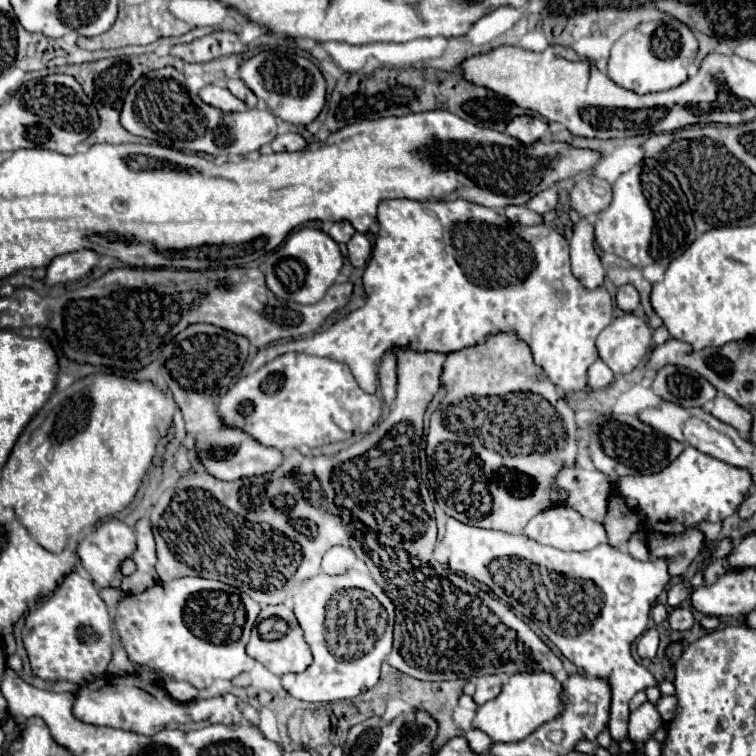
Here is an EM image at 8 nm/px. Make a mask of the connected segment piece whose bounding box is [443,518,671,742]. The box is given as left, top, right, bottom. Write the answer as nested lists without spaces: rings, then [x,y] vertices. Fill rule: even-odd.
[[[455,518],[447,520],[443,544],[449,552],[447,566],[453,574],[461,572],[473,582],[485,584],[489,592],[495,594],[499,600],[507,602],[519,614],[531,618],[539,626],[539,630],[561,650],[561,654],[577,668],[583,668],[589,676],[609,680],[613,696],[609,732],[615,742],[625,740],[629,722],[629,700],[647,686],[659,686],[659,678],[647,668],[639,666],[633,660],[629,648],[631,642],[647,630],[651,606],[653,602],[657,602],[663,588],[671,582],[671,576],[667,572],[667,560],[649,558],[647,562],[641,562],[609,544],[599,544],[587,552],[565,552],[553,546],[539,544],[523,534],[483,530],[461,524]],[[501,556],[519,560],[519,568],[515,568],[515,574],[509,572],[509,566],[491,566],[491,562]],[[523,566],[539,568],[541,576],[537,574],[537,578],[527,584],[523,580]],[[559,580],[563,584],[567,600],[555,598],[555,586]],[[569,580],[581,582],[575,586],[575,590],[571,588],[571,592],[567,592]],[[525,584],[529,586],[527,590],[531,590],[529,596],[525,596]]]

